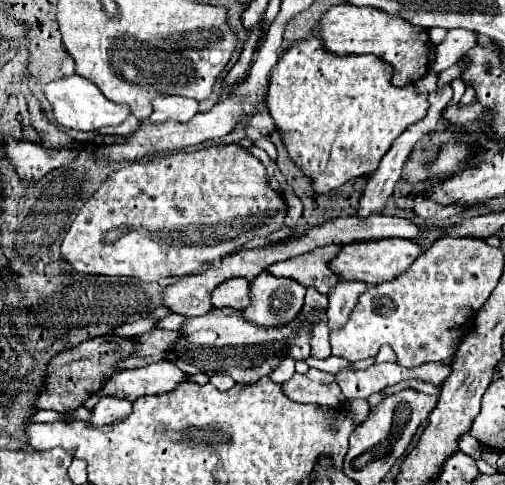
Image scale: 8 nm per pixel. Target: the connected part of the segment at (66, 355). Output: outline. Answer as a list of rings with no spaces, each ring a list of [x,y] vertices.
[[[107,333],[89,341],[79,343],[73,349],[65,349],[59,355],[55,355],[47,369],[45,387],[41,389],[39,399],[35,401],[37,409],[53,409],[59,413],[71,413],[77,407],[81,407],[87,397],[97,393],[107,377],[113,375],[113,371],[119,371],[119,361],[131,357],[137,349],[135,337],[119,337],[115,333]]]

